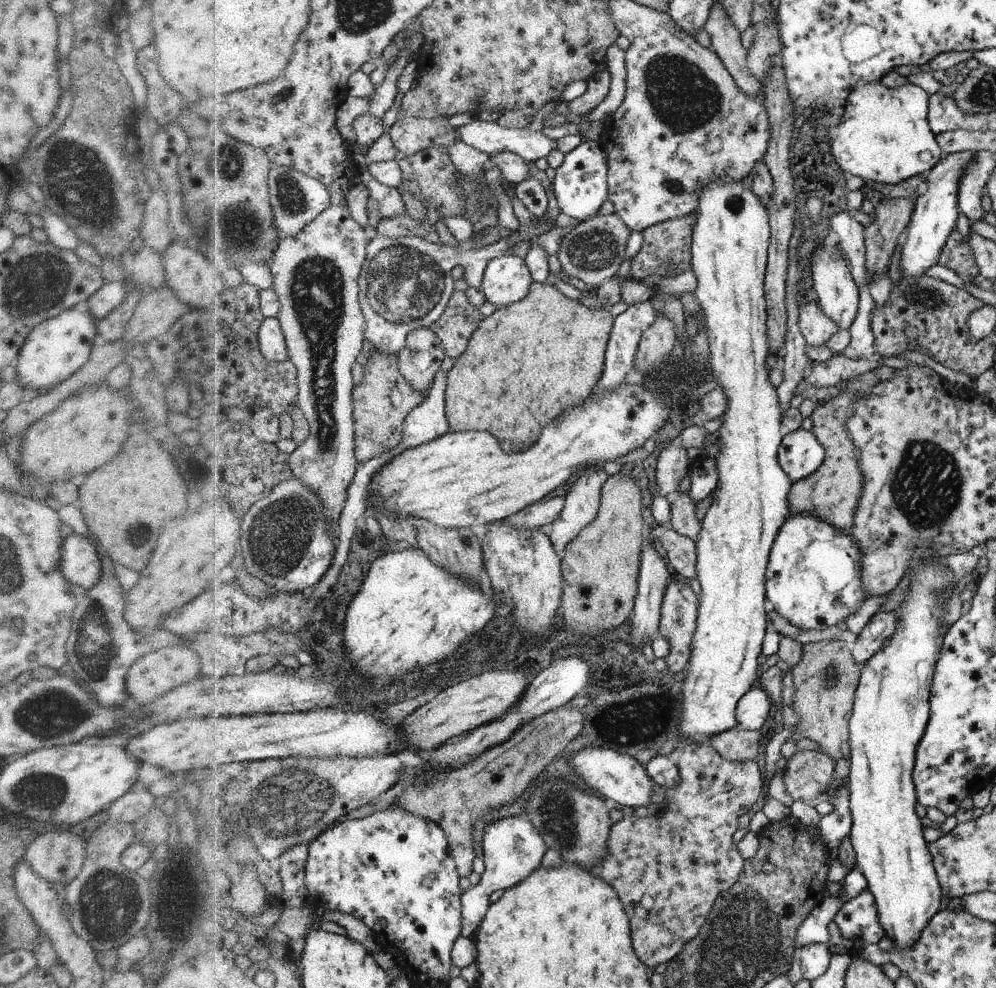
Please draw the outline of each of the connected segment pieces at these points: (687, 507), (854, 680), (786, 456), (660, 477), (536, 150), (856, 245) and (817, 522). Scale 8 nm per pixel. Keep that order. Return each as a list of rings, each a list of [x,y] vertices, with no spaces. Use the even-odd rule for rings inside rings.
[[[689,491],[679,492],[678,497],[672,501],[670,528],[691,538],[694,542],[697,539],[701,522],[696,517],[696,503],[689,495]]]
[[[822,640],[803,644],[803,655],[793,666],[793,683],[796,699],[793,709],[800,716],[798,728],[805,738],[815,740],[834,760],[850,758],[851,744],[849,723],[853,716],[853,704],[860,682],[860,666],[853,658],[852,645],[841,640]]]
[[[802,427],[786,434],[780,448],[780,461],[794,483],[812,475],[825,462],[822,445],[816,434]]]
[[[681,438],[667,444],[657,462],[656,484],[660,494],[668,498],[672,492],[678,492],[680,481],[690,474],[692,463],[687,457],[687,450],[681,445]]]
[[[474,117],[472,123],[459,128],[459,136],[466,144],[491,156],[510,151],[528,163],[546,158],[556,148],[556,141],[544,136],[534,122],[527,127],[507,128]]]
[[[848,210],[835,214],[829,223],[838,234],[839,246],[851,265],[853,279],[860,283],[867,278],[863,226],[848,214]]]
[[[794,513],[786,519],[786,528],[782,528],[782,536],[778,536],[778,544],[774,545],[774,556],[770,561],[770,596],[768,605],[788,619],[788,622],[799,626],[802,630],[824,630],[828,626],[846,622],[860,608],[867,608],[863,603],[867,592],[863,585],[863,552],[859,544],[851,537],[849,530],[834,527],[812,513]]]

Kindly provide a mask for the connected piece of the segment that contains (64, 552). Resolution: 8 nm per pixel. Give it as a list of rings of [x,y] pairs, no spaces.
[[[74,532],[63,540],[59,567],[70,584],[83,586],[86,591],[94,588],[103,575],[101,558],[94,546]]]

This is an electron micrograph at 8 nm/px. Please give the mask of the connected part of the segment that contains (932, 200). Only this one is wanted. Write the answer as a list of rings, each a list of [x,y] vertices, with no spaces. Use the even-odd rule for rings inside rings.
[[[967,150],[967,151],[955,152],[952,154],[943,155],[940,162],[938,162],[938,164],[936,164],[936,166],[931,168],[930,174],[928,175],[928,178],[925,181],[925,183],[927,184],[926,190],[924,192],[922,192],[922,194],[920,194],[918,196],[918,198],[916,198],[916,208],[913,212],[912,220],[910,220],[909,226],[906,228],[906,231],[904,232],[904,235],[903,235],[903,239],[901,241],[901,245],[904,248],[902,250],[902,259],[900,261],[900,264],[902,267],[901,271],[902,271],[903,275],[917,277],[917,276],[920,276],[921,274],[924,274],[926,272],[926,270],[928,270],[928,268],[930,268],[930,266],[937,264],[937,260],[939,259],[942,247],[944,246],[946,239],[949,237],[949,234],[955,229],[956,220],[958,220],[958,214],[960,213],[959,206],[958,206],[958,189],[959,189],[960,179],[962,178],[962,174],[965,171],[965,168],[974,159],[975,159],[975,152],[974,151]]]

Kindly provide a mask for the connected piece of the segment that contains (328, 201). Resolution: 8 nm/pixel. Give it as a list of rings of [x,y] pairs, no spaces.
[[[274,166],[271,172],[270,186],[276,224],[283,238],[301,233],[308,224],[314,222],[335,203],[335,197],[321,180],[290,167]]]

